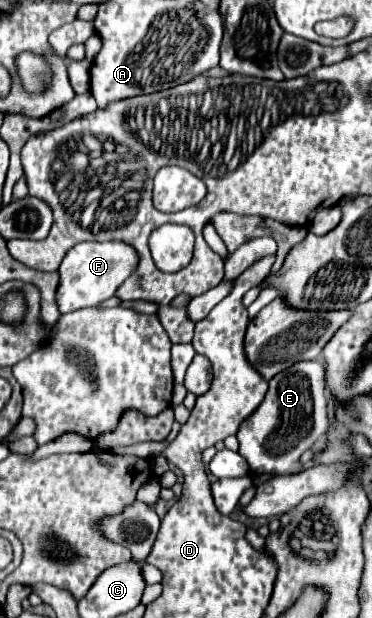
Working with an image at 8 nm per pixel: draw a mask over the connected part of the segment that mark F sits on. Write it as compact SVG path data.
M88 242L76 244L60 264L60 282L56 288L56 304L58 312L66 314L78 308L96 306L98 302L110 298L116 288L132 274L136 268L136 252L128 248L128 244L120 242Z

